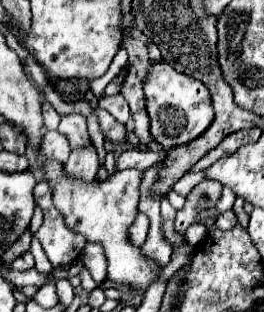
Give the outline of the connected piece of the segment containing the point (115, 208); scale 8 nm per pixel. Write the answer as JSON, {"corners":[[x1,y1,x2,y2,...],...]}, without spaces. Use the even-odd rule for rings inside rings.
{"corners":[[37,160,43,168,45,180,53,186,53,200,55,206,63,212,67,226,81,232,87,242,99,242,105,248,105,256,109,260,107,278,115,280,117,284,127,284,129,288,149,288,149,282,155,280,159,266,155,262,149,262,139,248,135,248,127,238,127,228,133,224,137,216,137,204,139,204,139,186,143,178,143,170,131,168,121,170,115,176,109,176,99,182,79,182,63,172,63,164,57,164,53,160]]}

